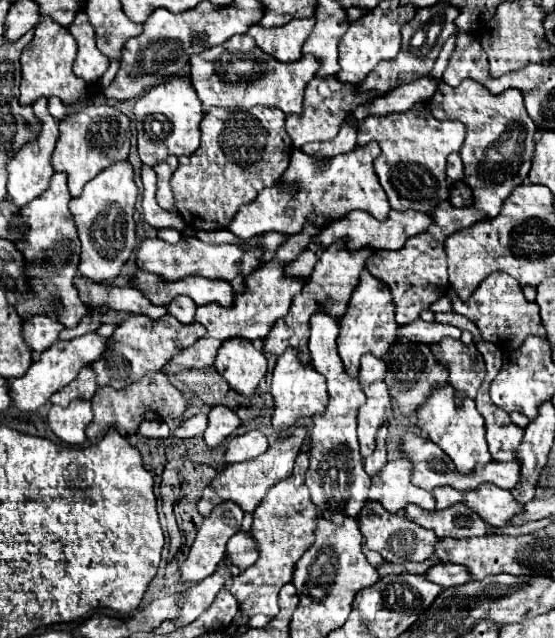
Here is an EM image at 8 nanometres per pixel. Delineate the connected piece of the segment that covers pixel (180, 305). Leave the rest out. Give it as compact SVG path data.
M175 297L171 303L165 305L171 315L175 315L181 323L191 323L195 319L197 305L191 301L191 297Z

